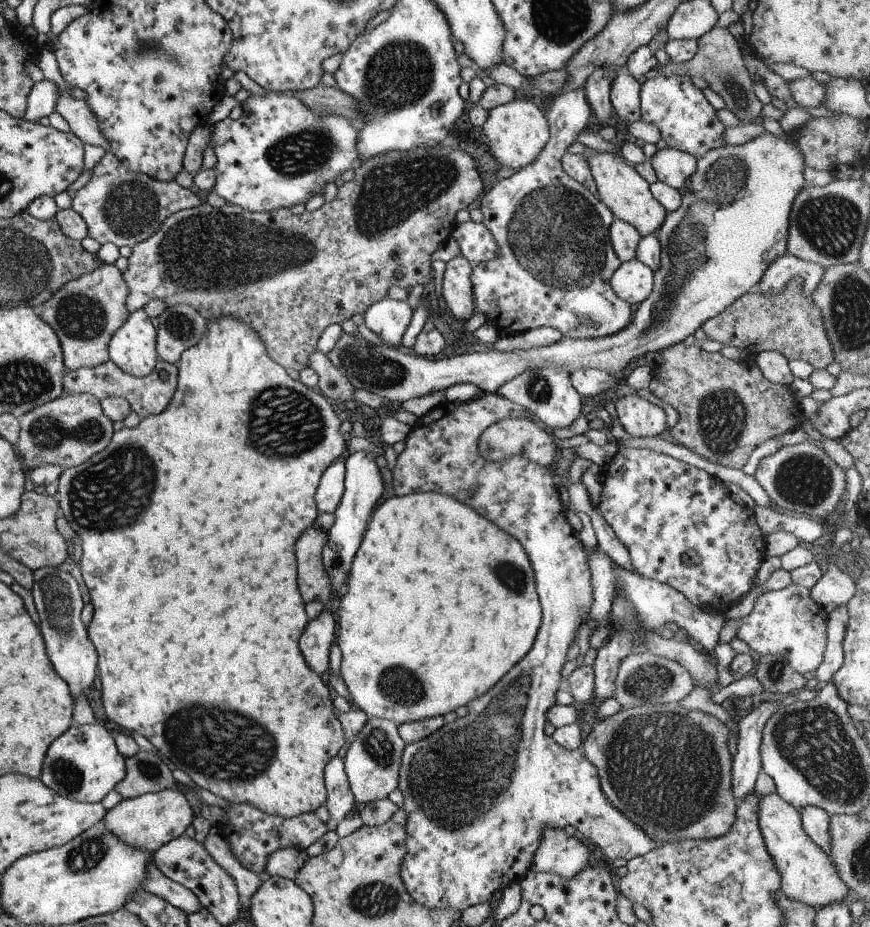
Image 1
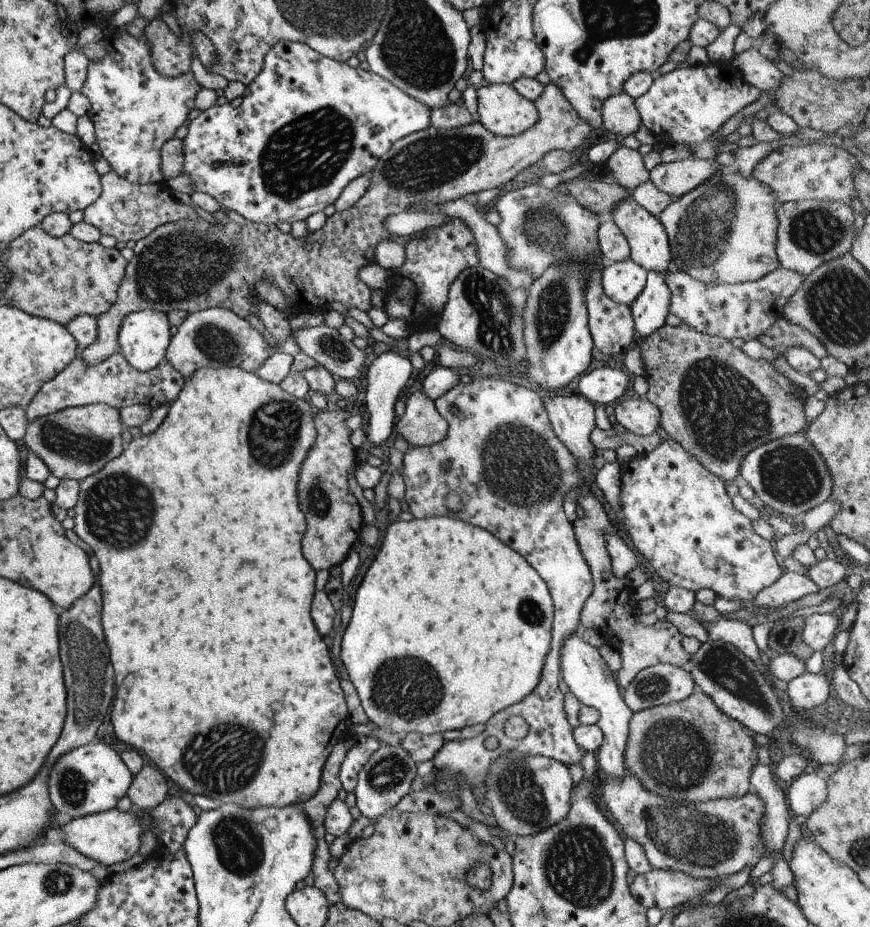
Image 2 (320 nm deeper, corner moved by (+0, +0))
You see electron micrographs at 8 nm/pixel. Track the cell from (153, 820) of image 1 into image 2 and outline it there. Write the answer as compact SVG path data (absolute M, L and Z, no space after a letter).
M113 808L105 812L75 817L60 826L59 829L63 834L62 842L77 851L79 855L95 861L96 864L103 864L107 868L125 862L136 854L141 831L145 829L152 830L152 821L148 818L148 812L144 812L144 818L138 821L132 813L133 811L134 808L127 812L121 812Z

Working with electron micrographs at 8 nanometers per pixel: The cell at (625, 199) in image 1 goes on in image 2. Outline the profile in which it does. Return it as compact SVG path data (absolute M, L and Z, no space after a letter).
M631 196L629 199L617 203L617 206L614 206L609 216L619 228L621 234L626 237L630 259L635 264L644 268L646 272L653 271L661 274L671 268L668 238L658 217L654 217L644 208L641 208L641 205L638 205Z

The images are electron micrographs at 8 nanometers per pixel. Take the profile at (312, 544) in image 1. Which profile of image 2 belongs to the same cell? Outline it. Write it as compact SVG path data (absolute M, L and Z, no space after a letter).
M345 403L337 410L314 410L316 435L299 467L297 500L306 522L301 552L313 570L329 570L340 565L353 545L357 544L363 526L361 507L349 490L349 474L354 474L358 464L355 448L349 441L352 431L345 425L349 416Z

